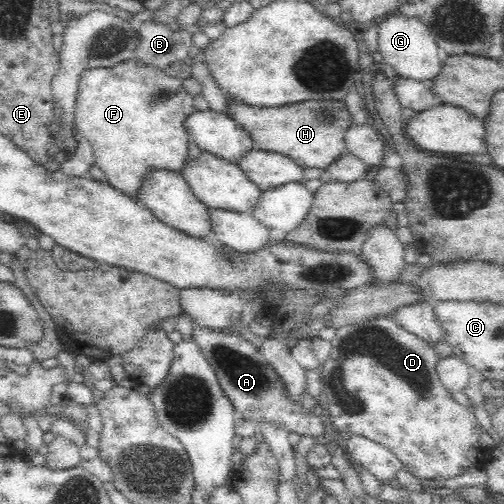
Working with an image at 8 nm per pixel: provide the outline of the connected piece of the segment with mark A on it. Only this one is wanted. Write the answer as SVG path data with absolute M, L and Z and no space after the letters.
M195 325L192 326L192 341L206 357L215 370L220 385L234 403L236 411L246 420L254 422L268 419L272 423L282 423L290 432L314 436L319 441L328 436L326 426L322 425L322 417L306 411L300 404L294 404L285 398L283 382L280 382L276 371L268 364L259 348L238 334L224 334L224 332Z

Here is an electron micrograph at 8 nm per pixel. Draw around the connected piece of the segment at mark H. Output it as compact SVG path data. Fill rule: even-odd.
M310 99L272 108L249 107L247 104L234 101L234 104L230 106L230 114L228 116L240 123L244 130L250 133L256 149L277 152L287 156L292 162L295 162L302 168L320 168L321 171L327 169L340 156L347 153L344 136L348 132L348 128L354 124L352 121L352 110L346 105L344 100L336 99Z

